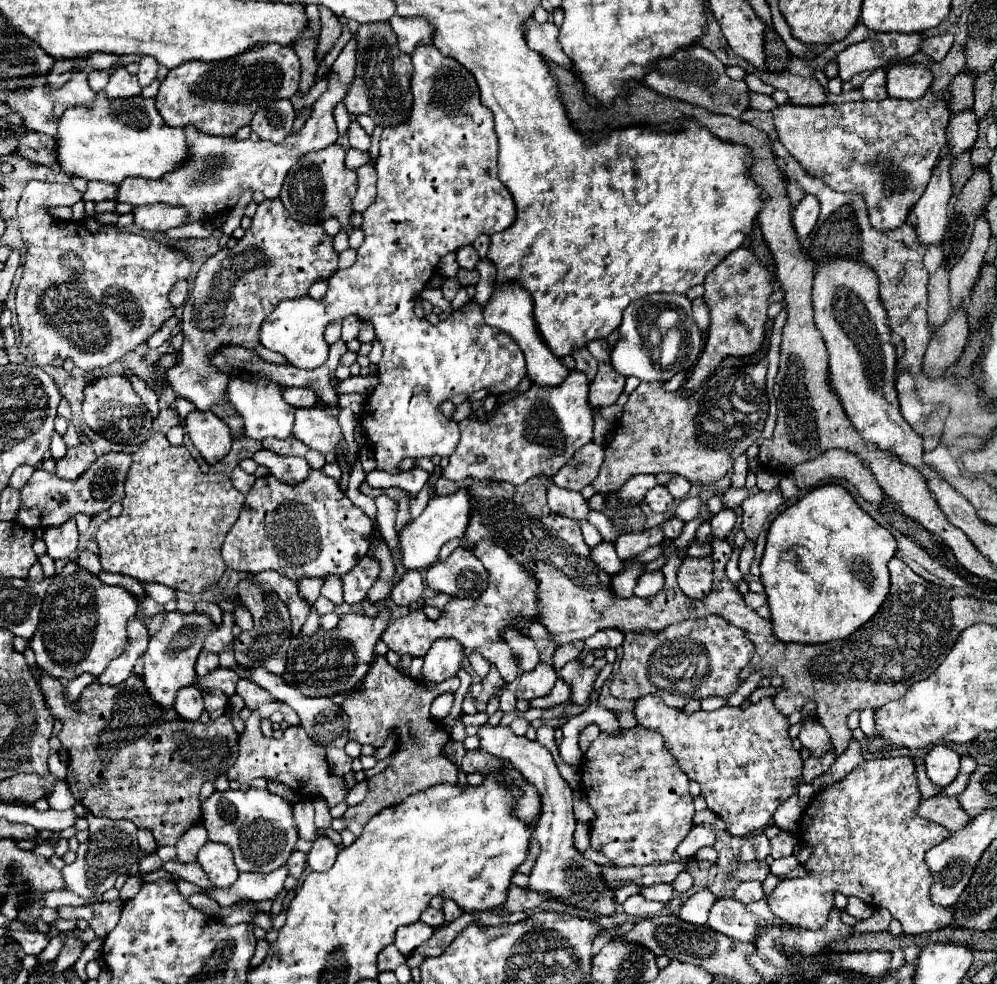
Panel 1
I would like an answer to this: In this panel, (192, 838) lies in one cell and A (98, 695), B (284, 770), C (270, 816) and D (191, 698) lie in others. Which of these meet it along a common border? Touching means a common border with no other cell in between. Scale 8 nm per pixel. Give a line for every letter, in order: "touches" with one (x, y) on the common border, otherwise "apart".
A: touches (186, 831)
B: apart
C: touches (204, 829)
D: apart

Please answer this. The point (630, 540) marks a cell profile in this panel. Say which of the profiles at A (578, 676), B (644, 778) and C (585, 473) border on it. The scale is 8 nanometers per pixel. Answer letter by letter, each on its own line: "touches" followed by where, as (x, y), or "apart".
A: apart
B: apart
C: apart

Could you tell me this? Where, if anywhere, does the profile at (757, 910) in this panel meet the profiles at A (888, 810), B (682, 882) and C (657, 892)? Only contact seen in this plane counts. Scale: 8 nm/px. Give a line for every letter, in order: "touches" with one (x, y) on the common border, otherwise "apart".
A: touches (769, 908)
B: apart
C: apart

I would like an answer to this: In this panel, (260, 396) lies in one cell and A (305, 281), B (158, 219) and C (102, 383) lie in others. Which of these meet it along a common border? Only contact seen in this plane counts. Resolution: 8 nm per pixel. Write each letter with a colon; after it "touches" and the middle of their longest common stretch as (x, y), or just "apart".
A: touches (227, 388)
B: apart
C: apart

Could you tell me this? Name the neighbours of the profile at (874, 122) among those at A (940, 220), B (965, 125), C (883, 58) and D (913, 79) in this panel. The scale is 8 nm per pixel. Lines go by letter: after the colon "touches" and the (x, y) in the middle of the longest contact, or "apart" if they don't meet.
A: touches (929, 180)
B: touches (946, 133)
C: apart
D: touches (909, 99)

